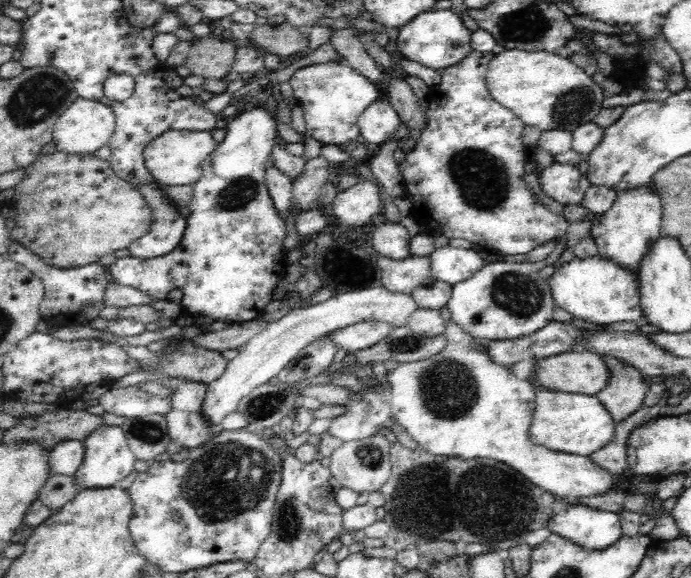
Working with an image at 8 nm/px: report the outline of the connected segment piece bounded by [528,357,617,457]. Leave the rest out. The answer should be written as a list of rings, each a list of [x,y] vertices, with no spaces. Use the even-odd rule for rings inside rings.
[[[544,357],[531,358],[533,366],[528,376],[528,380],[534,385],[536,395],[536,408],[529,429],[531,441],[552,451],[565,452],[570,456],[590,457],[593,452],[600,451],[615,438],[617,422],[596,395],[558,392],[538,383],[534,365],[541,364],[544,360]]]

